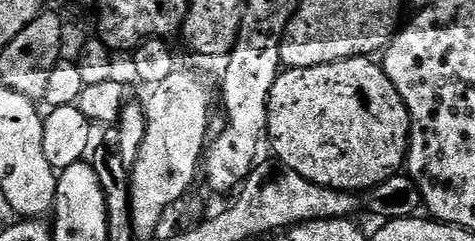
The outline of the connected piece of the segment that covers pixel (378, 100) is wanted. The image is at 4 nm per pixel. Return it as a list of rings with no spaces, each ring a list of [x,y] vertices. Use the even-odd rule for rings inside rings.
[[[354,56],[325,66],[280,71],[267,103],[266,139],[269,144],[271,140],[274,159],[287,171],[301,174],[317,186],[363,194],[404,167],[411,119],[401,94],[397,94],[382,67],[374,59]]]

